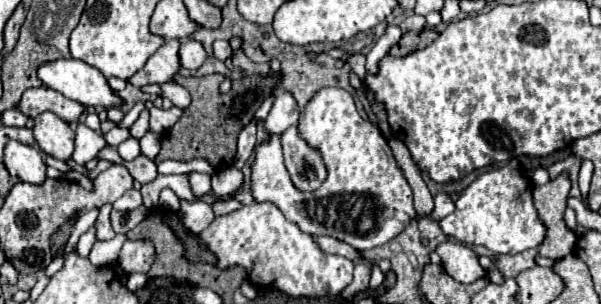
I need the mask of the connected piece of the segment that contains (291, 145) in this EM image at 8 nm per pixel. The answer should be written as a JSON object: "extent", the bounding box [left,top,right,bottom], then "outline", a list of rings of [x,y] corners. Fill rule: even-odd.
{"extent":[282,127,326,191],"outline":[[[288,127],[282,137],[282,151],[284,151],[284,161],[286,169],[290,173],[292,183],[300,191],[314,191],[324,183],[326,169],[324,163],[320,161],[320,153],[314,149],[308,149],[300,137],[296,137],[296,127]]]}

